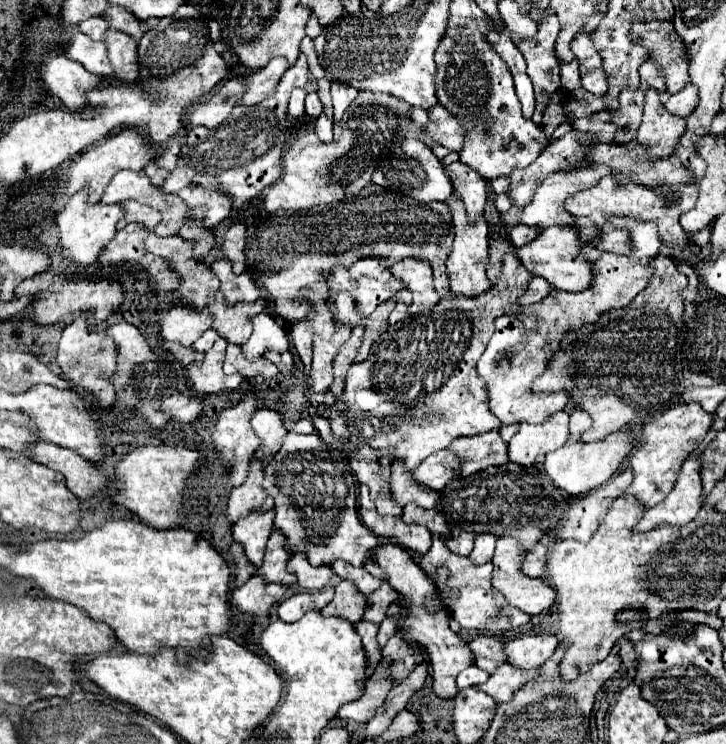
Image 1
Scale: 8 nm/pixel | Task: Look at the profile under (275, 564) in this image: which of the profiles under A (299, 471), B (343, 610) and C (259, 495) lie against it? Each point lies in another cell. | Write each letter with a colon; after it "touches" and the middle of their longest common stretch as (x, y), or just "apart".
A: touches (284, 541)
B: apart
C: apart

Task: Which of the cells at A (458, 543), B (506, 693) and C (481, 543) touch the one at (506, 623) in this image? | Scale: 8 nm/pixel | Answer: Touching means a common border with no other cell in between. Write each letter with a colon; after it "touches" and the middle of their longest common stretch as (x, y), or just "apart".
A: touches (454, 552)
B: apart
C: touches (476, 563)

